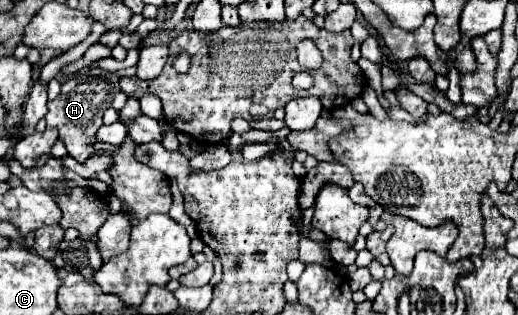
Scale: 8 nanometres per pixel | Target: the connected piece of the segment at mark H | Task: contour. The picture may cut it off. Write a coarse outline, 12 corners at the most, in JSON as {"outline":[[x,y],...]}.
{"outline":[[87,70],[63,82],[49,102],[47,128],[67,154],[93,154],[103,112],[119,92],[121,72]]}

